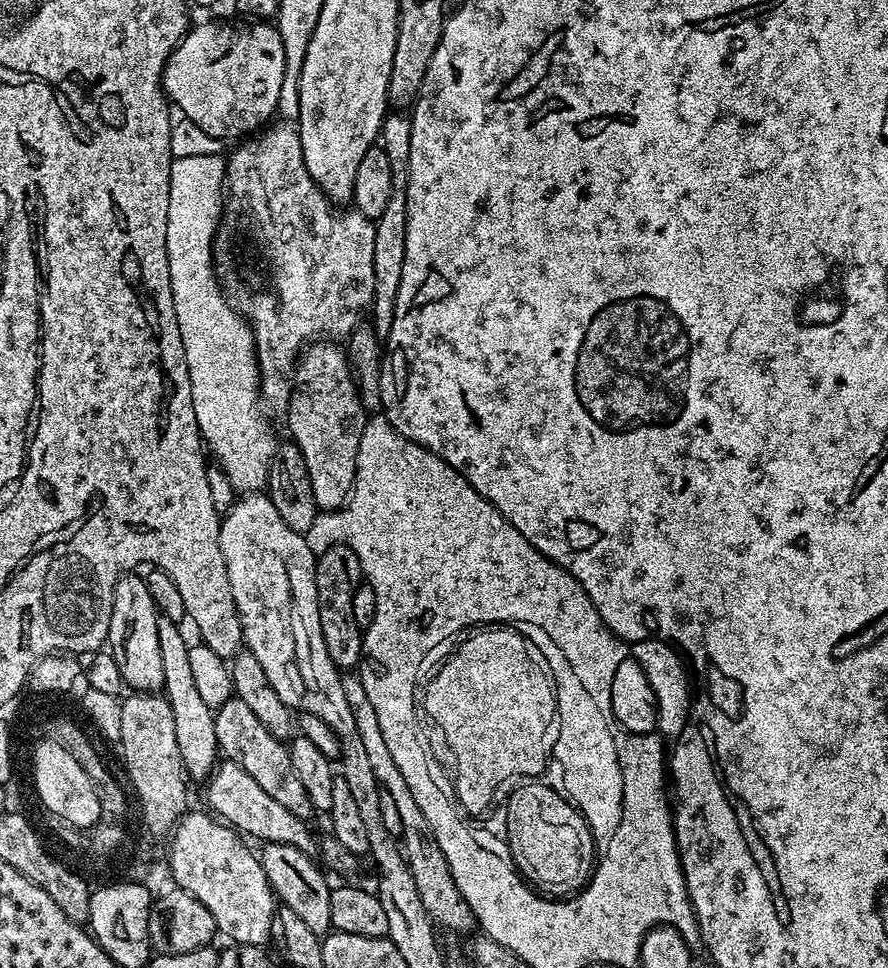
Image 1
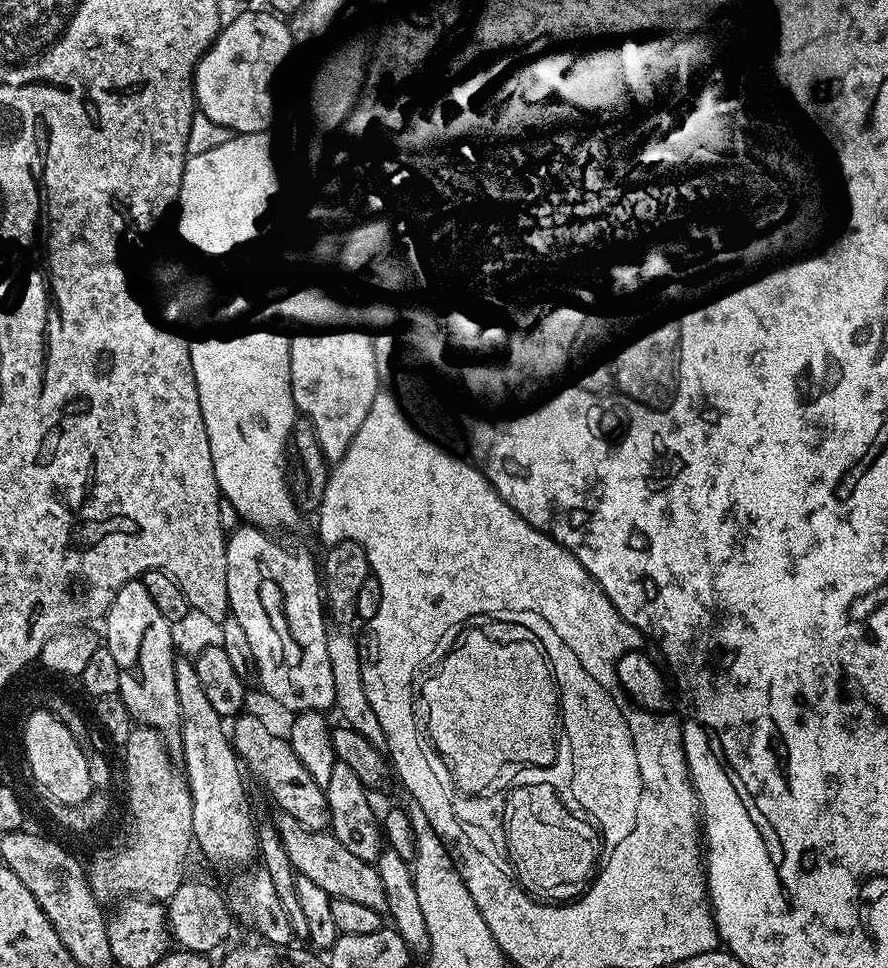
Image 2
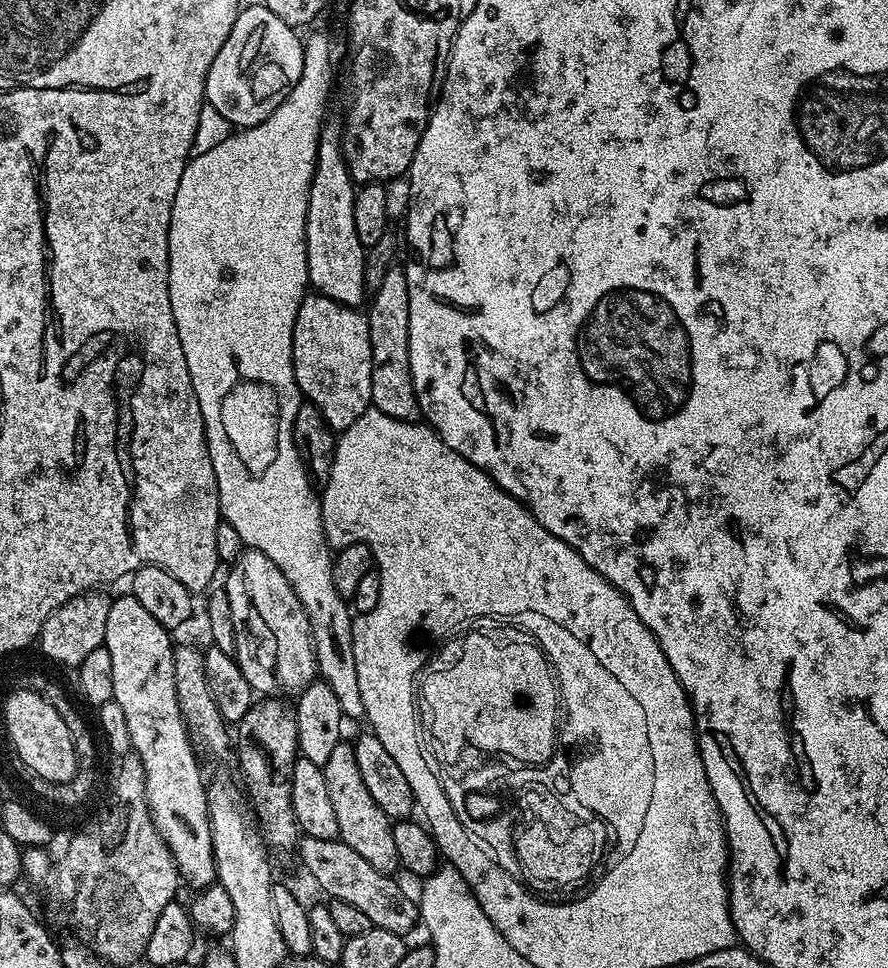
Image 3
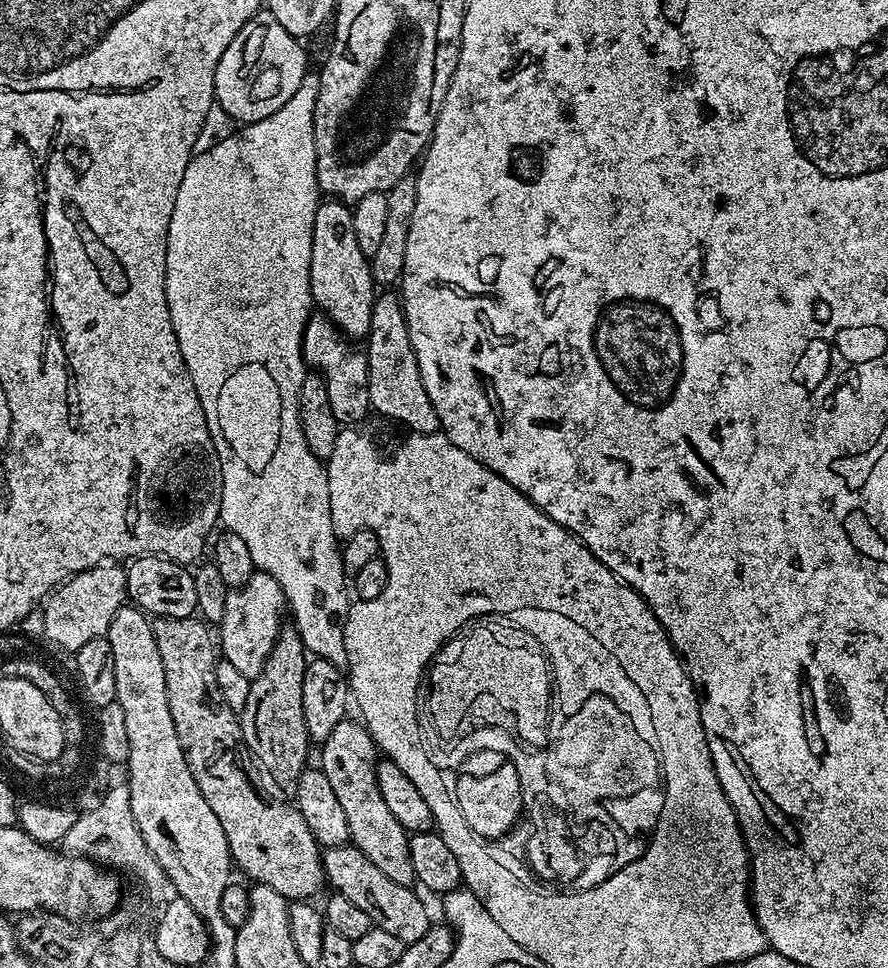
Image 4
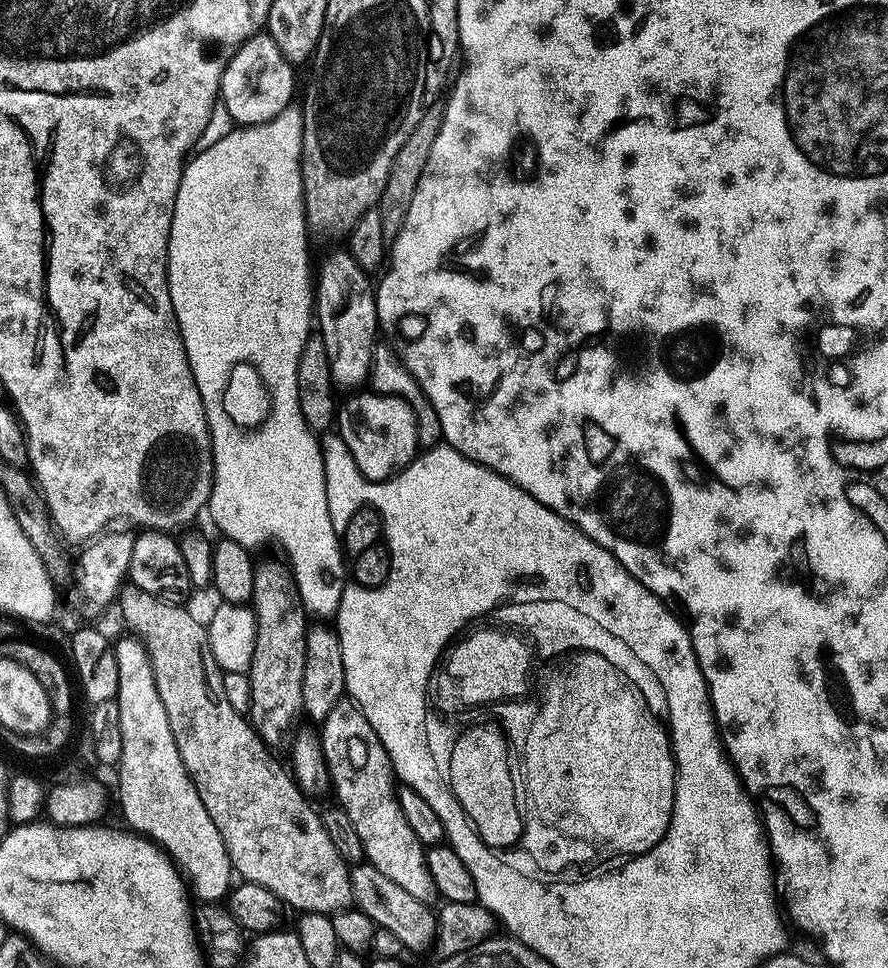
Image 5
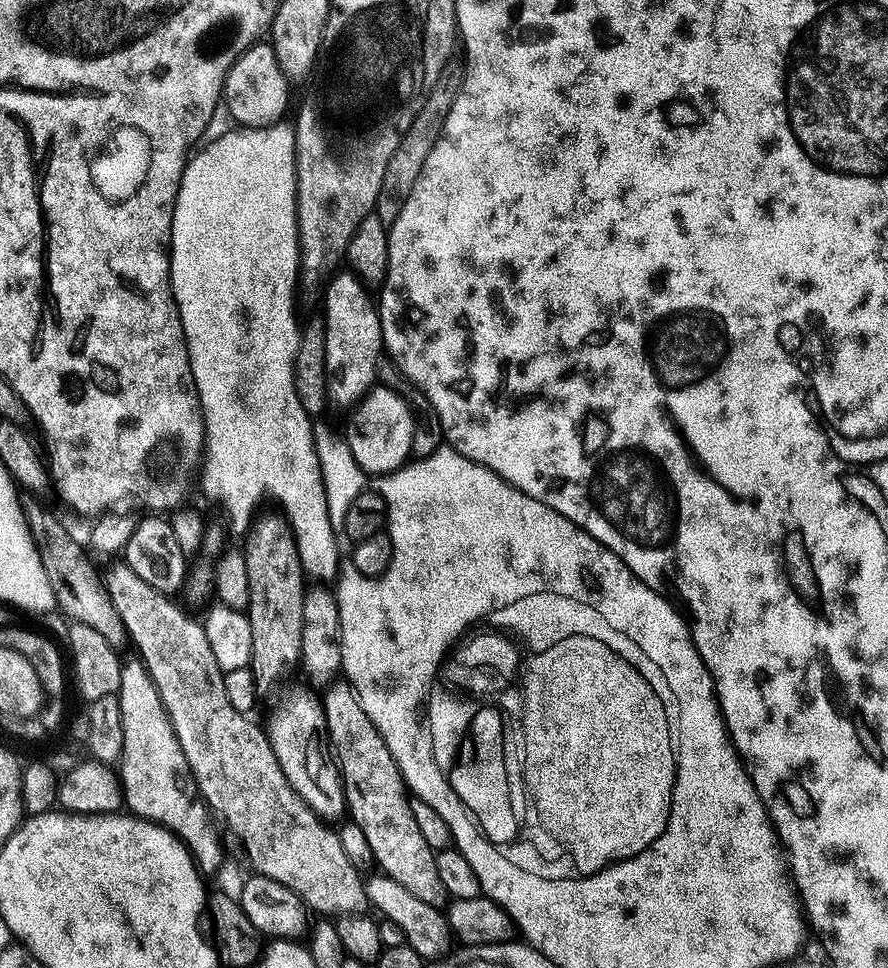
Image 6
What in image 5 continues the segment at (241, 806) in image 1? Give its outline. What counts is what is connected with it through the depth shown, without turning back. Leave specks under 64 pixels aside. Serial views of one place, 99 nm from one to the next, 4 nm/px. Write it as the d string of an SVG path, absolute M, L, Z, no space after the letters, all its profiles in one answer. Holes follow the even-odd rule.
M367 862L355 863L349 869L352 897L355 905L362 909L377 927L390 930L397 935L407 951L429 949L436 935L435 911L418 898L411 897L402 886L391 882L377 867Z

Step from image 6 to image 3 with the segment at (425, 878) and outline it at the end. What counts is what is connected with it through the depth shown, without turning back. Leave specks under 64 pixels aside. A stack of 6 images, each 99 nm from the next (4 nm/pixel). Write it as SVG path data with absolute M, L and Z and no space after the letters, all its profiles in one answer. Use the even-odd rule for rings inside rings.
M348 742L334 746L329 761L322 767L326 778L326 790L330 790L330 803L334 805L334 815L338 817L338 839L366 858L375 870L387 874L395 873L400 868L400 859L398 850L394 847L393 821L388 819L382 806L374 802L370 790L366 790L366 782L362 782L362 773L358 770L355 747Z

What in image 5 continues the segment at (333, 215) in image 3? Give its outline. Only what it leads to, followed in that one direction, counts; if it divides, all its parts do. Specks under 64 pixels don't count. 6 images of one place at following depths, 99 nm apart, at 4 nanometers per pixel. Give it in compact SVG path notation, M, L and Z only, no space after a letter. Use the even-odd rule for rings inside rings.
M340 250L340 252L332 252L328 257L325 258L324 261L321 262L320 268L318 264L318 275L314 280L314 316L318 321L319 331L322 333L324 338L324 345L326 346L326 354L330 358L330 362L332 363L332 378L333 381L337 385L340 384L358 384L354 386L360 386L365 383L366 377L369 375L371 370L371 360L372 360L372 350L378 343L378 321L376 318L376 294L374 291L373 281L368 281L369 273L362 266L358 266L358 262L356 261L351 254L349 254L346 250Z

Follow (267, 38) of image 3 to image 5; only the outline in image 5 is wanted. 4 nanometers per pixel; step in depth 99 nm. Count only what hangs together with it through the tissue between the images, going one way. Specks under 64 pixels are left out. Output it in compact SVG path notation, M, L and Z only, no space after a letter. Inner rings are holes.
M253 34L225 64L220 79L219 99L226 104L237 125L247 126L273 120L285 106L293 103L292 87L296 80L292 72L293 65L288 63L272 36Z

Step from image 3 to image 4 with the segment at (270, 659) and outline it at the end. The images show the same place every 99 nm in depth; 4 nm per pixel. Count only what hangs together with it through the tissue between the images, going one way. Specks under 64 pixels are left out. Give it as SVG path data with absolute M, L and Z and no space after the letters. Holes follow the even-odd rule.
M256 570L244 585L231 589L226 598L226 614L222 614L222 622L218 626L218 648L223 659L230 661L239 673L257 676L274 646L282 627L280 615L285 615L285 612L282 586L278 586L270 574Z

